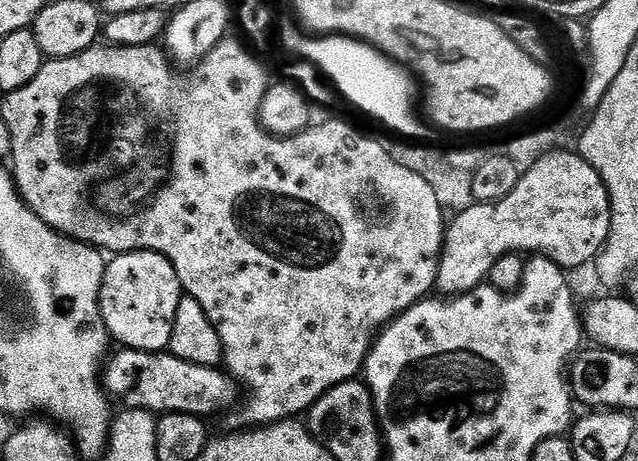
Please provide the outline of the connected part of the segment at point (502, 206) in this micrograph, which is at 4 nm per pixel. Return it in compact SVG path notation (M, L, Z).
M551 151L538 159L530 169L520 174L518 187L506 195L506 199L494 203L473 204L468 210L463 210L451 218L444 235L444 253L440 256L440 270L436 276L439 292L444 295L459 295L472 289L479 289L488 281L488 273L494 263L507 253L519 255L535 251L537 254L549 257L555 265L565 271L580 269L583 265L591 266L610 235L610 219L612 204L604 186L604 180L586 163L579 152L558 153Z

